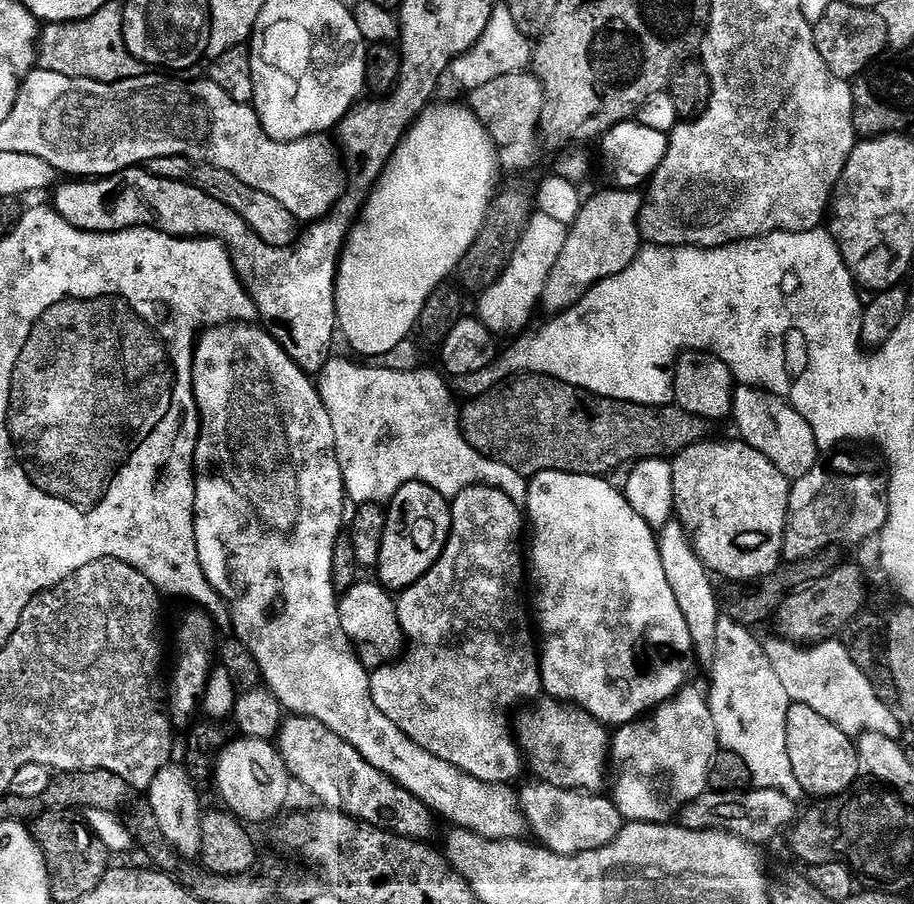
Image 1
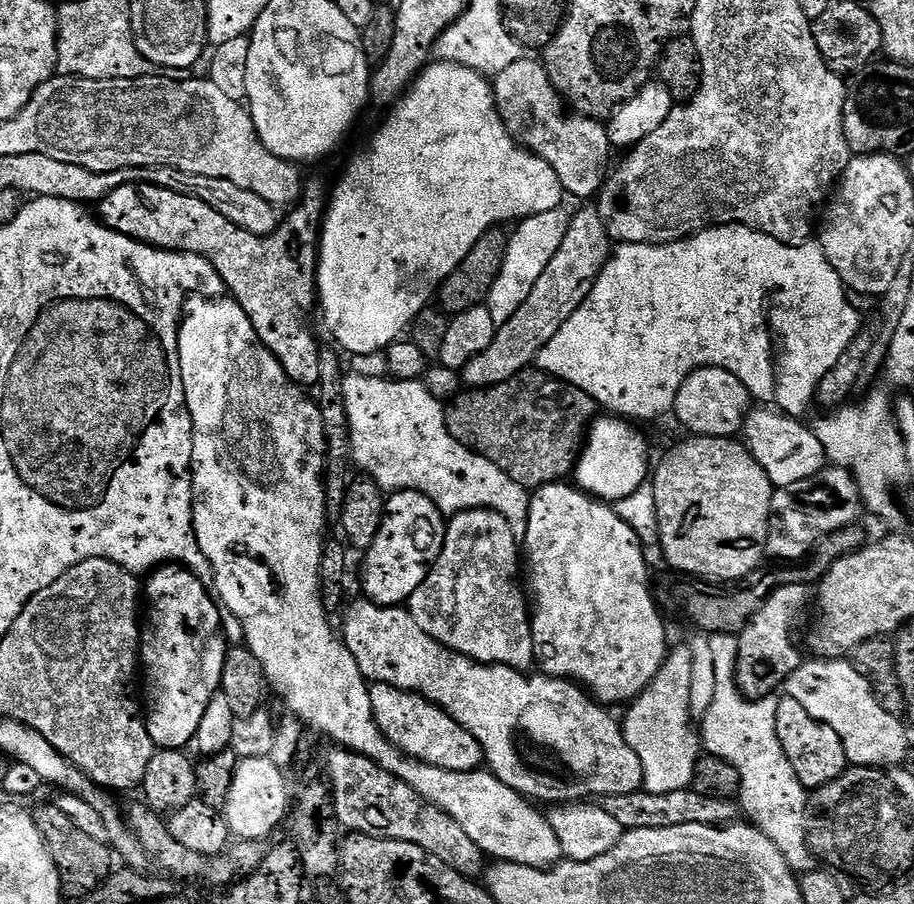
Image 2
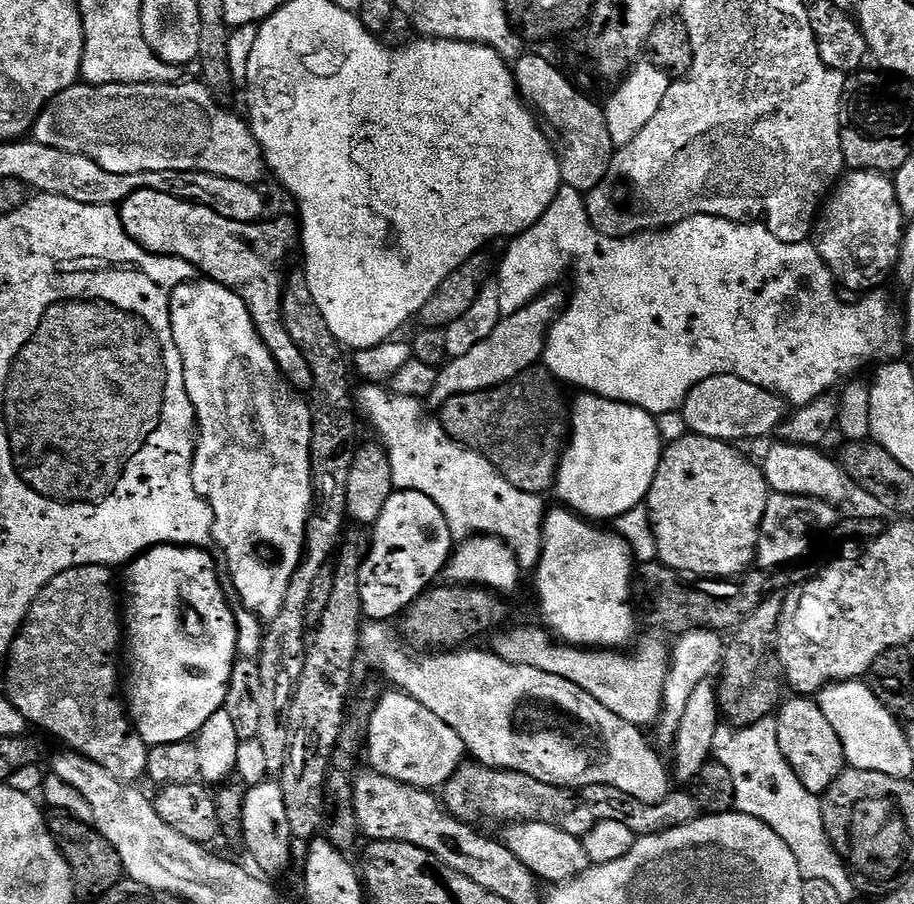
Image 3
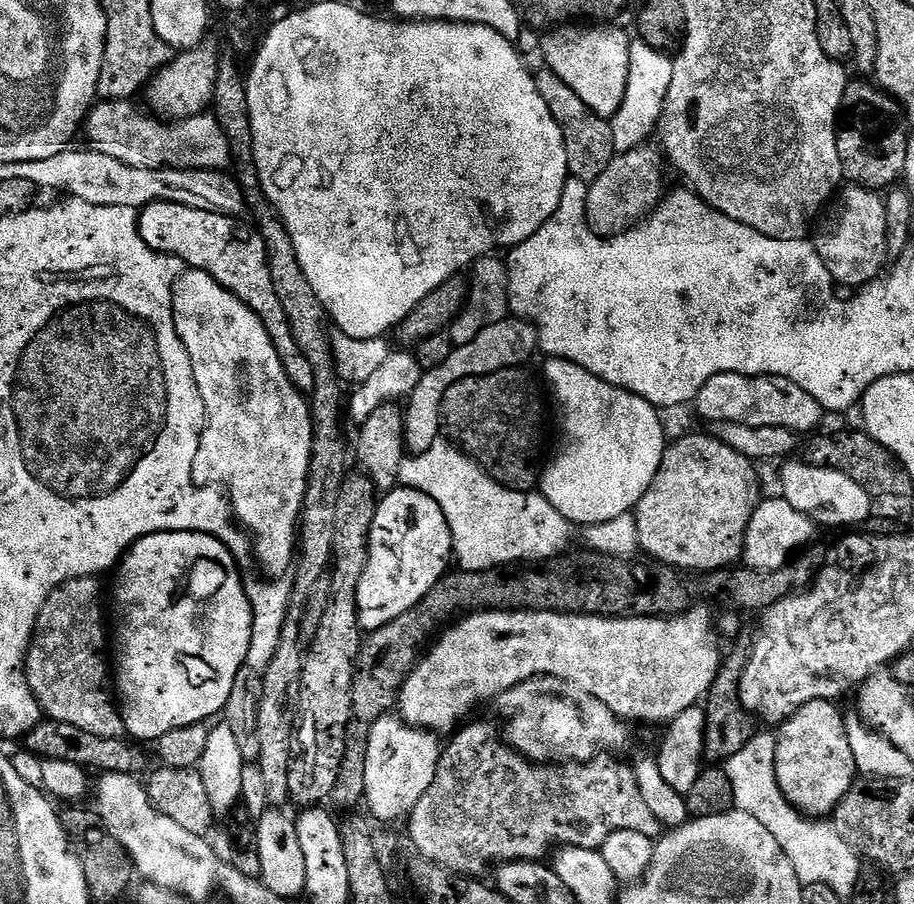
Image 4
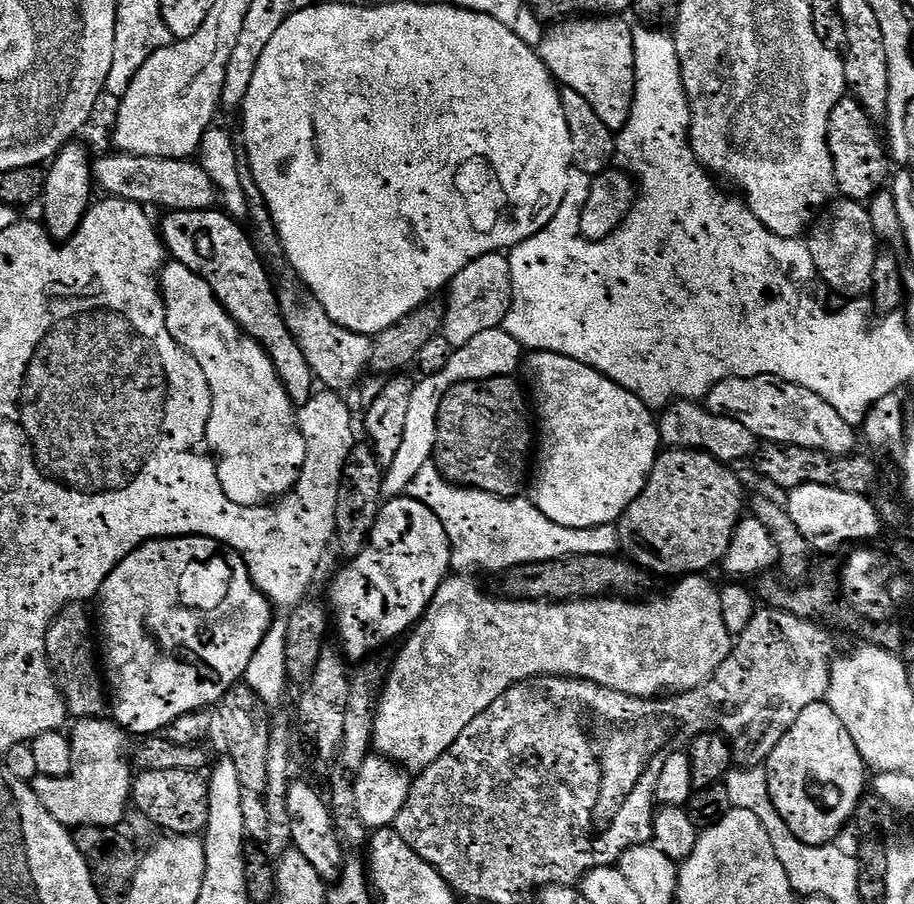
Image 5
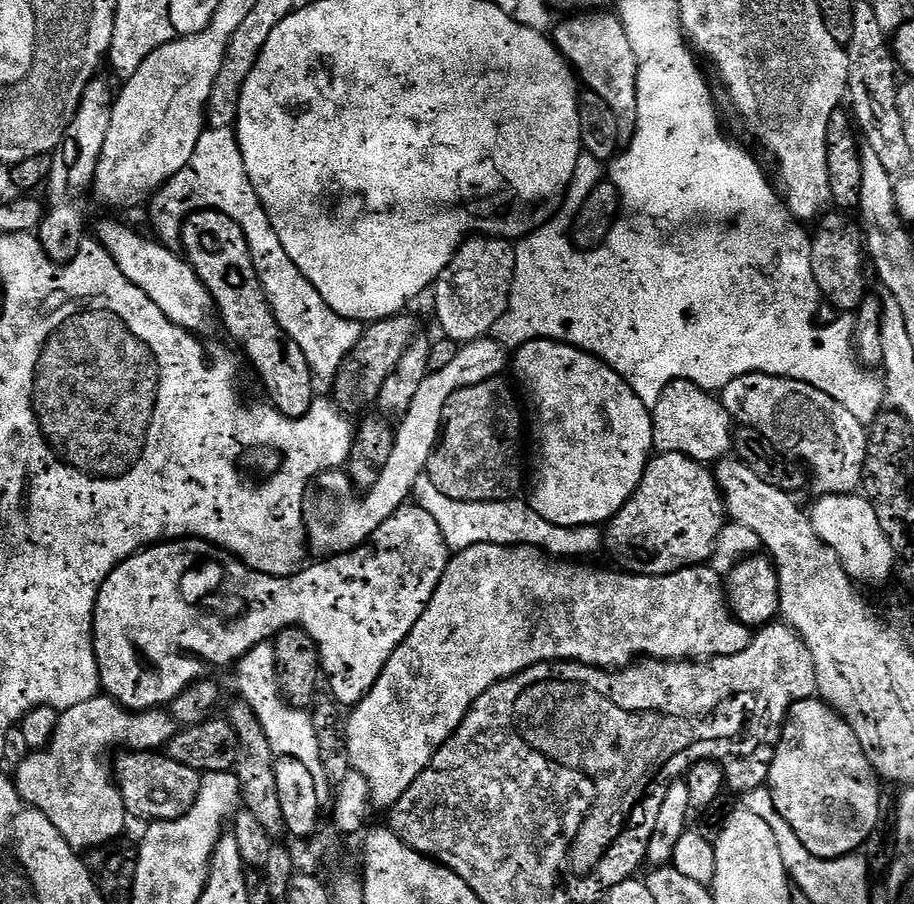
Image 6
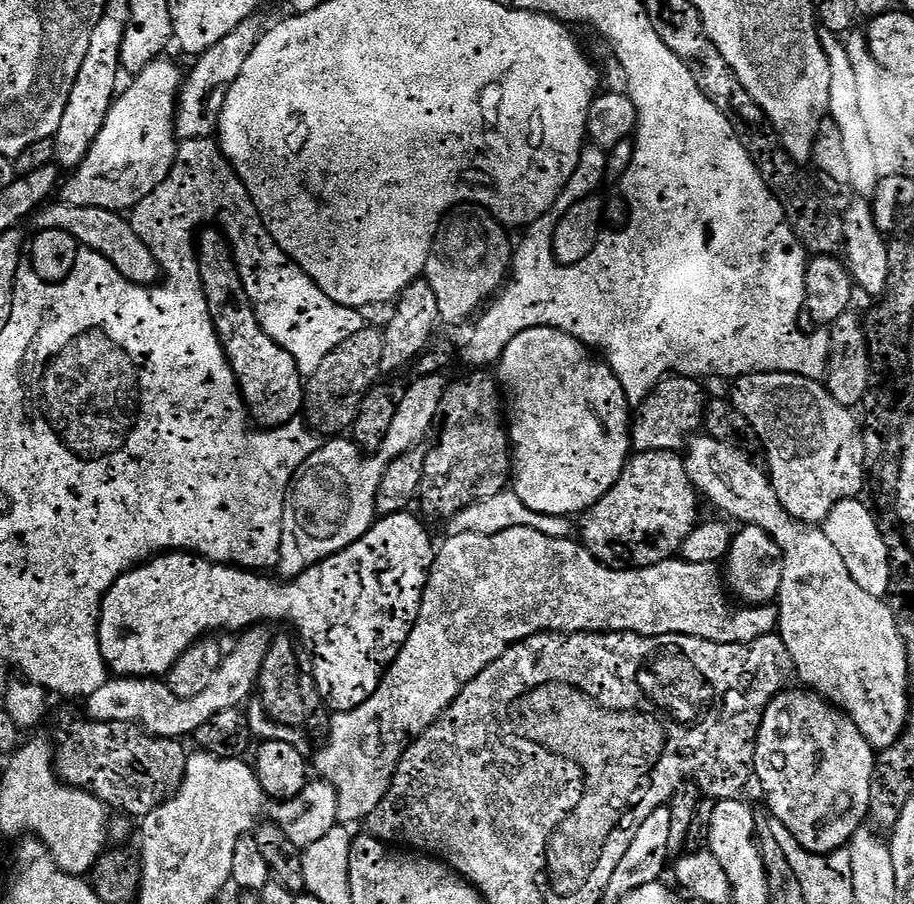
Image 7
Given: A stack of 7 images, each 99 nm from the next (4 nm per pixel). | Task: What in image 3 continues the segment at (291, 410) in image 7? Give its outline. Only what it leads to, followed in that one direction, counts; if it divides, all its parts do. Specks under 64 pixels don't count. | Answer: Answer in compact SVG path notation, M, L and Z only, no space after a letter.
M138 190L121 200L118 209L126 234L138 246L156 256L184 259L192 264L201 277L213 280L215 284L226 286L234 294L238 294L238 298L242 298L242 302L246 302L246 310L250 310L250 318L256 324L266 350L270 350L270 354L274 358L278 370L284 375L284 379L297 392L301 394L311 393L310 366L306 366L306 358L302 358L302 350L298 350L298 346L294 346L294 342L286 330L282 320L282 306L280 305L284 297L286 279L284 263L288 260L288 251L294 246L297 247L300 238L300 230L293 217L291 220L288 216L280 216L277 220L270 221L269 224L264 224L265 222L243 224L242 222L234 222L230 218L222 218L222 214L214 214L214 210L201 204L194 204L191 200L179 200L170 194L158 194L158 190Z

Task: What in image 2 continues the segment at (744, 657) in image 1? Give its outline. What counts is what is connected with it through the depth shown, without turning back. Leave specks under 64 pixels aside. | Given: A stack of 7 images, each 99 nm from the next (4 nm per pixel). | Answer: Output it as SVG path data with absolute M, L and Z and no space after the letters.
M713 632L708 636L710 642L711 653L714 654L714 671L715 671L715 693L714 702L711 703L709 712L703 716L702 727L699 729L702 748L709 756L717 756L726 762L730 762L730 766L734 766L734 770L738 770L738 778L740 779L740 794L738 797L739 807L742 809L749 821L761 832L766 834L766 838L770 838L770 842L774 842L774 846L778 846L782 858L786 858L786 862L791 866L792 871L797 874L805 872L815 872L818 868L818 861L813 856L810 846L808 845L808 797L809 789L802 786L802 782L798 782L798 774L794 774L794 766L790 766L790 758L786 758L786 750L782 750L782 742L778 742L778 730L776 729L776 719L778 718L778 699L775 695L763 696L761 700L750 700L747 696L740 693L740 688L736 684L736 659L738 658L739 639L730 632Z

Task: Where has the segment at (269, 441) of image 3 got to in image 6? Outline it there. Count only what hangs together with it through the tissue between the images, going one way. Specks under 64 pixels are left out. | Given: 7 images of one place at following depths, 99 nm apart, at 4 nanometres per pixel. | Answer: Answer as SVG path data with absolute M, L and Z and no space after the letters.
M104 220L96 228L95 239L109 252L122 274L134 287L142 290L158 309L180 328L193 334L201 334L214 324L212 296L198 278L198 274L188 265L183 255L175 256L171 247L155 239L143 240L138 233L114 220Z

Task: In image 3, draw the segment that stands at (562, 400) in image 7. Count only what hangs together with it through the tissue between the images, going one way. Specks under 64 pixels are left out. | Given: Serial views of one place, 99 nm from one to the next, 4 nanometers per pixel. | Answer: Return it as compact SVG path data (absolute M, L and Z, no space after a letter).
M586 392L577 395L577 400L574 399L570 404L570 439L567 441L564 449L564 454L560 458L560 466L556 469L556 483L554 485L554 496L557 496L559 503L563 507L568 508L578 516L587 518L592 522L612 522L616 517L626 514L630 510L641 507L648 499L648 491L654 482L654 474L660 465L660 456L664 453L666 444L665 441L660 441L660 428L657 417L651 416L646 410L642 410L633 404L623 404L617 400L610 398L602 398L595 396L593 392Z

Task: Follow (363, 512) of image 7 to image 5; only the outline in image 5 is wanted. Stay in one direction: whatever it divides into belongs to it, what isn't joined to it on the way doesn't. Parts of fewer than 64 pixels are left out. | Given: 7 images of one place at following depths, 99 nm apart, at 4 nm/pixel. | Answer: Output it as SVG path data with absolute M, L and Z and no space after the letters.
M504 327L482 330L475 338L470 338L466 346L453 351L450 362L442 366L432 376L424 376L423 379L413 387L410 398L410 411L406 418L406 431L402 434L402 446L398 454L394 454L394 462L387 465L384 474L383 495L395 498L407 493L412 479L419 474L422 466L426 466L432 459L436 450L436 435L438 426L438 410L442 398L452 387L464 380L491 380L498 376L512 376L519 373L522 368L522 349L520 343L510 334L506 334Z

